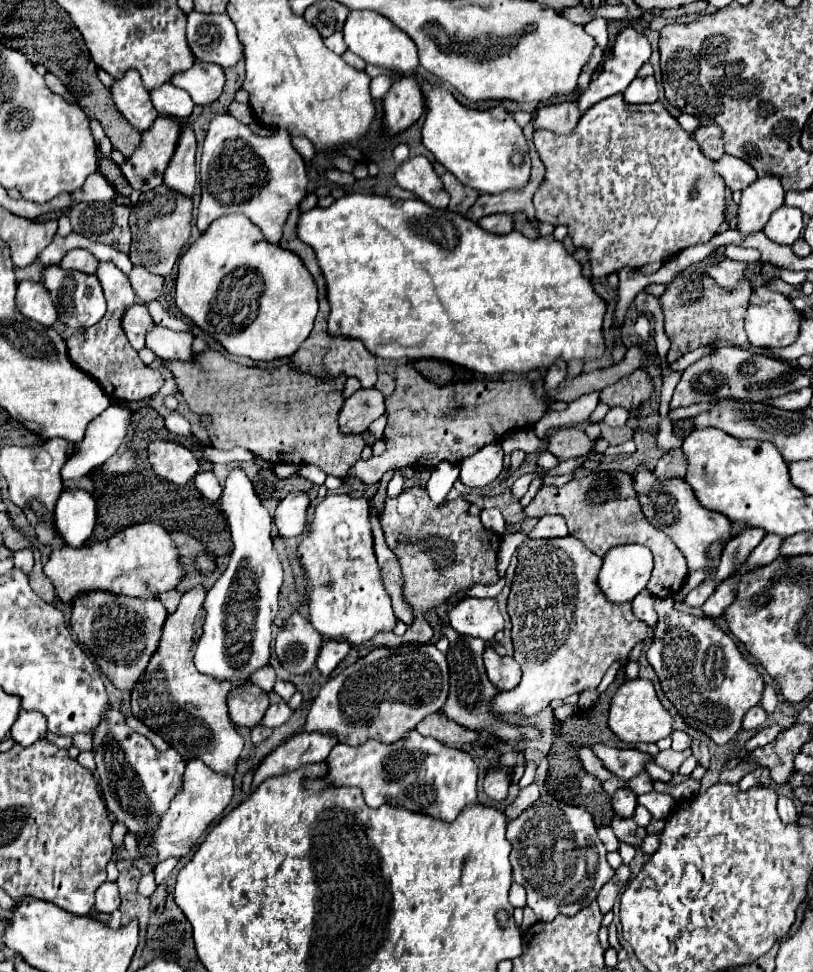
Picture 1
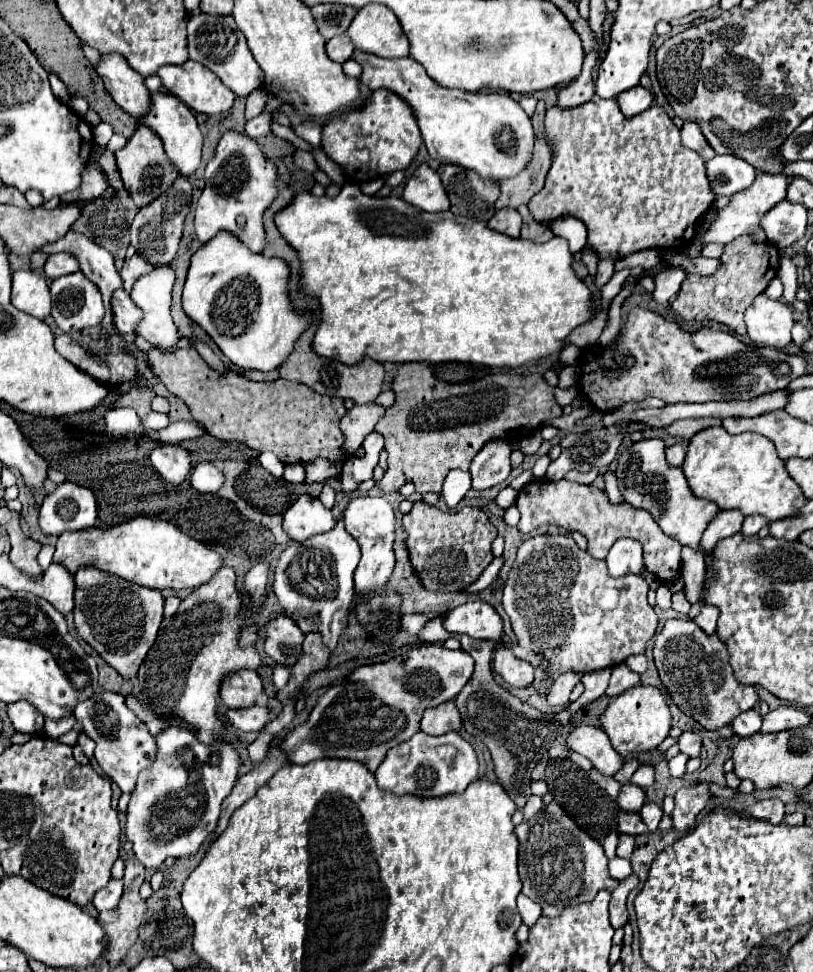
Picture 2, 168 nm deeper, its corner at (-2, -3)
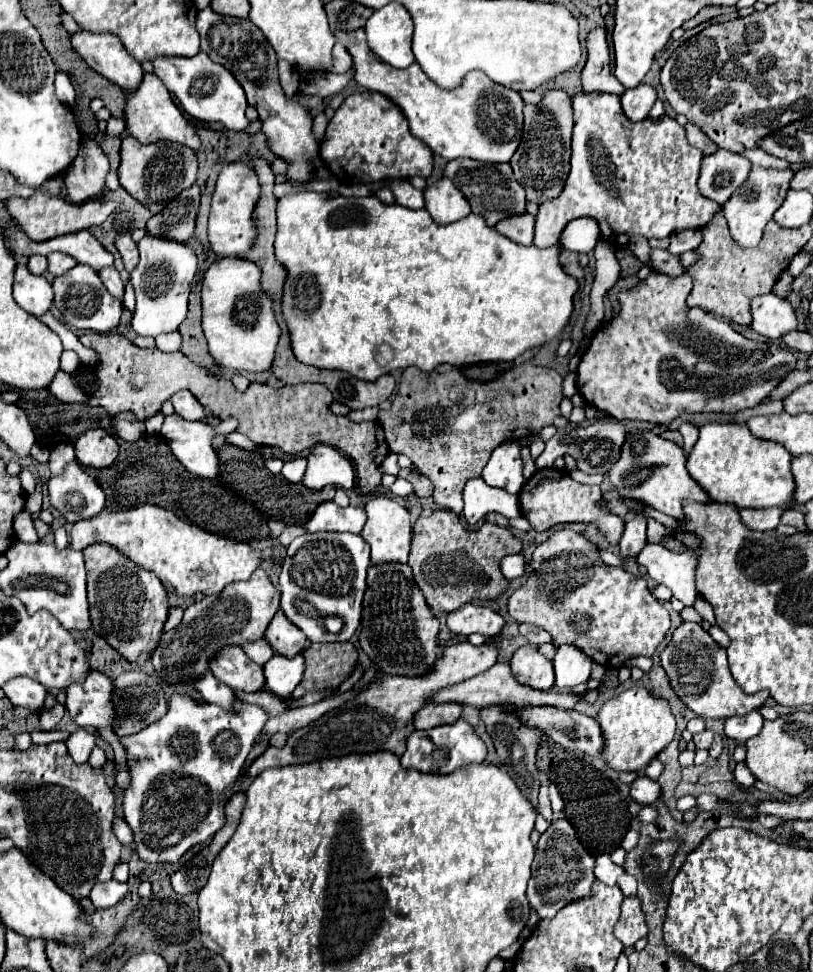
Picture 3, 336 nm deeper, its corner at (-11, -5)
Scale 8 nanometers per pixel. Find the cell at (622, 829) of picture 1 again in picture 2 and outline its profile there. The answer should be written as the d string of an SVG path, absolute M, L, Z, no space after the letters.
M620 812L618 830L622 834L628 834L628 836L646 836L646 834L650 834L646 824L640 820L640 814L636 814L636 812Z

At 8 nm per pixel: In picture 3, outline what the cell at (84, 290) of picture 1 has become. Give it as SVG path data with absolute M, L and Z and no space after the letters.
M77 264L63 276L57 276L53 280L53 292L55 292L55 306L63 314L63 320L73 330L91 330L91 332L109 332L119 326L119 318L123 312L123 306L117 298L113 298L103 282L99 280L97 272L91 270L91 266Z

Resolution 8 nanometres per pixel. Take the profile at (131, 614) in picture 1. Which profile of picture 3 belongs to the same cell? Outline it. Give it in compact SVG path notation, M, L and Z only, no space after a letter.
M89 544L83 554L87 566L87 594L93 630L131 664L143 666L163 636L163 624L169 612L167 592L161 580L151 570L131 562L111 544Z

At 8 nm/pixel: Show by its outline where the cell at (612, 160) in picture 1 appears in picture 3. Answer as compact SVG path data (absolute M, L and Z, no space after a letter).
M603 92L575 94L573 114L571 172L563 194L539 206L535 246L555 246L561 238L561 220L575 216L591 216L605 240L625 246L631 236L667 238L679 228L699 230L719 210L715 202L699 194L697 178L703 154L689 146L685 128L673 118L631 122L621 110L619 96Z

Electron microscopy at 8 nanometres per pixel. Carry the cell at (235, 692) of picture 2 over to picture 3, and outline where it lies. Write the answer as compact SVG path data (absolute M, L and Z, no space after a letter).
M223 646L215 652L209 666L215 678L225 682L229 688L257 692L265 684L263 668L251 662L251 658L247 658L239 646Z

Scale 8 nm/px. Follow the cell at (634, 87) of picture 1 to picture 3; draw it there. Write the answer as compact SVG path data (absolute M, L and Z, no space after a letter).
M639 84L631 90L625 90L625 94L621 96L621 108L631 122L641 122L649 116L649 110L653 108L655 100L657 100L655 88L649 84Z

